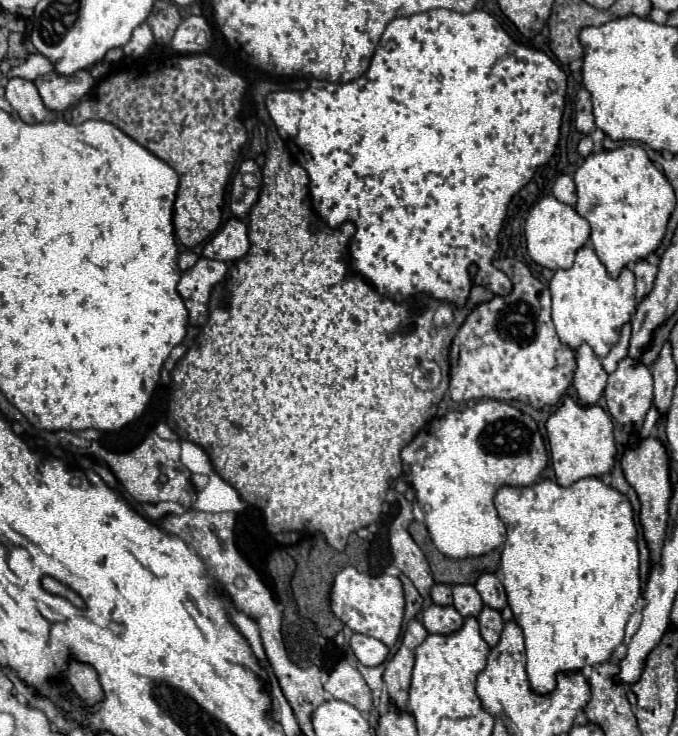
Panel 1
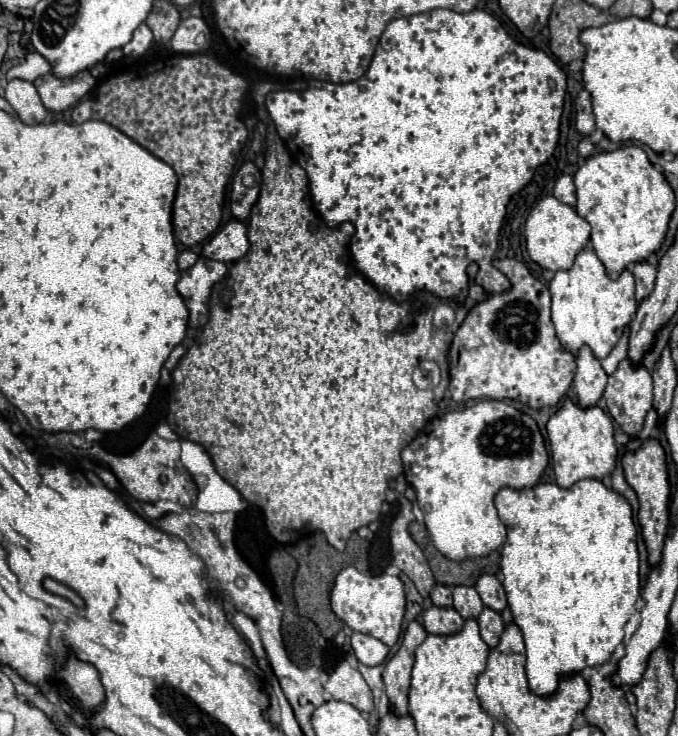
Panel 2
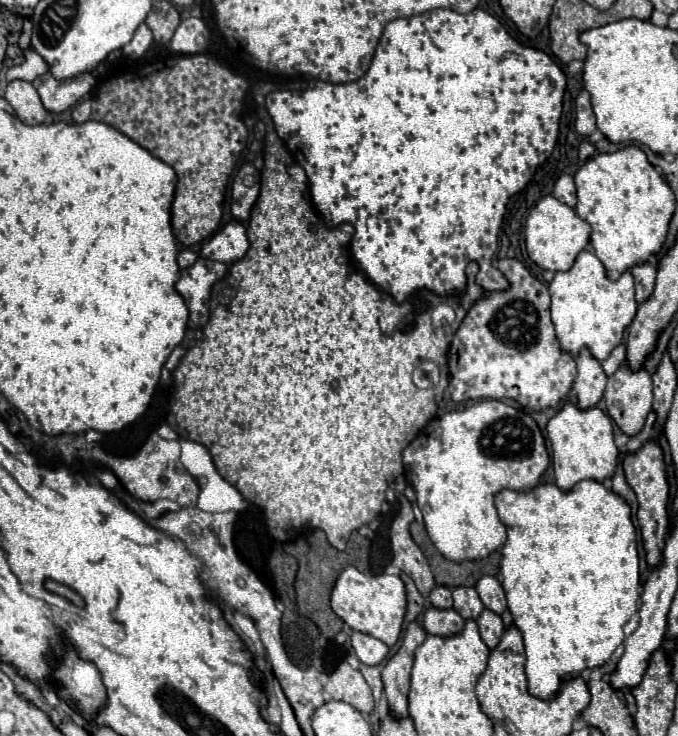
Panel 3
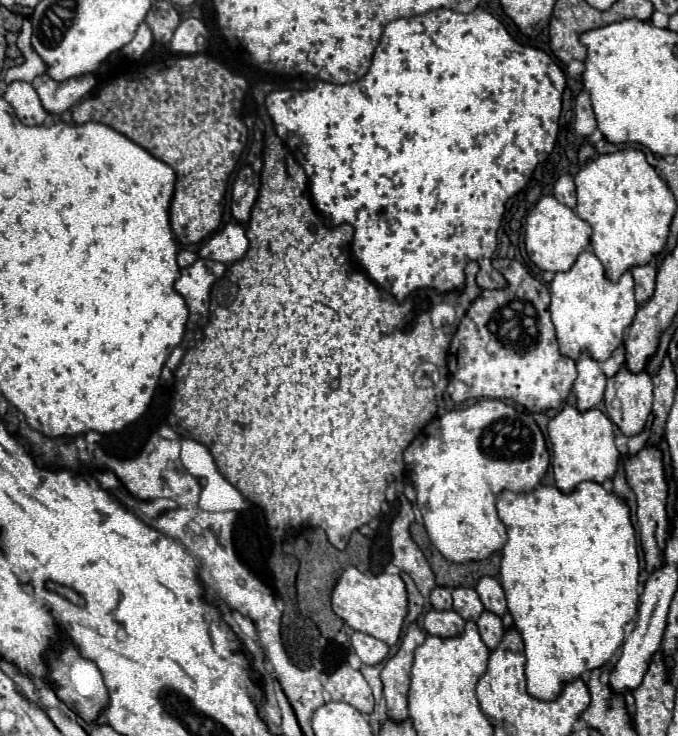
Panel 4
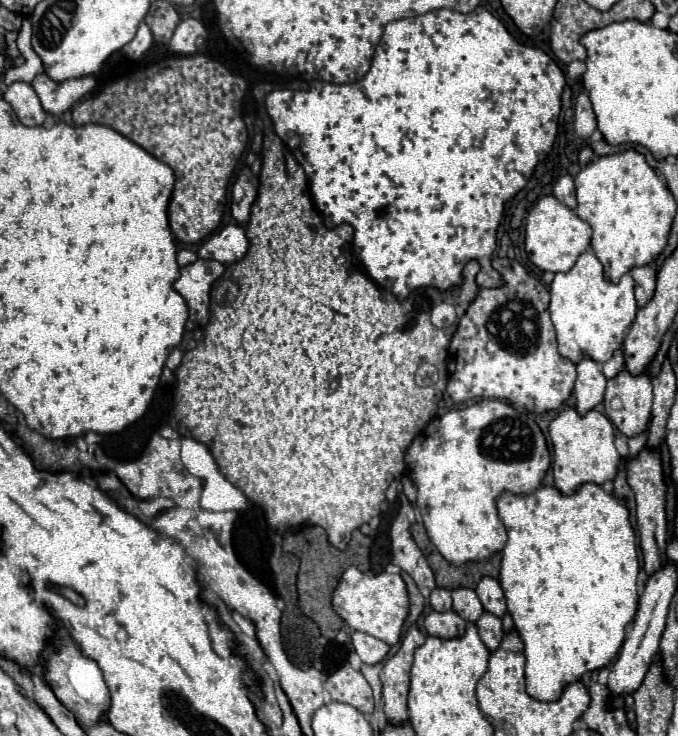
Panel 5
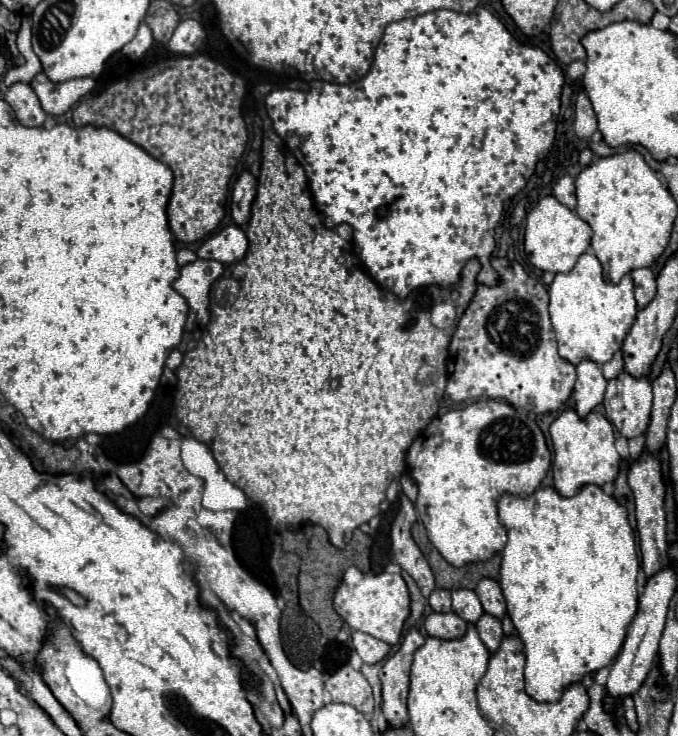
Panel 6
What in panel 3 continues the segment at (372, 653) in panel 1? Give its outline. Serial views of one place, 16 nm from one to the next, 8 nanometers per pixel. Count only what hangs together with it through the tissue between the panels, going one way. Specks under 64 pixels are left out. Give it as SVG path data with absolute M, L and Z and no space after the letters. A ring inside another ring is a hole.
M362 632L352 634L352 648L356 650L356 656L360 658L360 662L366 666L382 664L384 658L388 656L388 646L384 642Z

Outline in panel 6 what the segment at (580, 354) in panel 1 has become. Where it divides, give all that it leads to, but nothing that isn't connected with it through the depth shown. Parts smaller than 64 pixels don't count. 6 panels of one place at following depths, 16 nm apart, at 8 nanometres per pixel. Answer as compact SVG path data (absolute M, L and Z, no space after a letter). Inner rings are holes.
M588 358L576 366L576 372L578 372L576 386L574 386L576 412L580 416L586 416L590 410L594 410L602 402L604 390L606 390L606 378L600 366Z

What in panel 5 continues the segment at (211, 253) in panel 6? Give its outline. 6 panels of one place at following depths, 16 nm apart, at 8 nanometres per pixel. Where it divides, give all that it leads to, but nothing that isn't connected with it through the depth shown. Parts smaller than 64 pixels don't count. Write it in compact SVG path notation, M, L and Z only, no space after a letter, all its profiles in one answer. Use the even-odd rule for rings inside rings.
M228 224L216 234L212 234L198 250L200 258L218 260L222 264L232 264L240 260L248 250L248 238L240 224Z

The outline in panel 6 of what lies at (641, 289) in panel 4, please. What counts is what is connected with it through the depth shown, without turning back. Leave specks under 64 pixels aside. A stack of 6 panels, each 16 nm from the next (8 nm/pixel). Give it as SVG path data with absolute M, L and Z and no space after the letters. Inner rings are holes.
M636 268L630 272L630 276L636 282L634 290L636 290L638 308L644 308L656 294L656 276L654 276L652 268Z

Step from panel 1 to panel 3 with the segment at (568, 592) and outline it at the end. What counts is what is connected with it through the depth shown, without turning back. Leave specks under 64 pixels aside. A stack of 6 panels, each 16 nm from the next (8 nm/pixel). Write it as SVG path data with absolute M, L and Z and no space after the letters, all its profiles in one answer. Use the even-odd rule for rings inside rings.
M582 480L574 484L570 490L560 490L556 484L538 484L532 490L502 490L496 496L496 510L500 520L504 522L508 530L508 540L501 549L500 574L502 574L502 586L508 598L508 608L512 612L514 624L520 628L524 646L526 646L526 678L528 678L528 690L530 694L538 698L552 698L558 692L558 686L562 680L578 676L584 668L594 668L610 660L614 650L624 640L624 624L630 620L630 616L636 612L636 602L640 598L640 568L639 553L636 546L636 528L632 524L632 510L628 502L618 496L614 490L606 490L602 482L596 480Z

